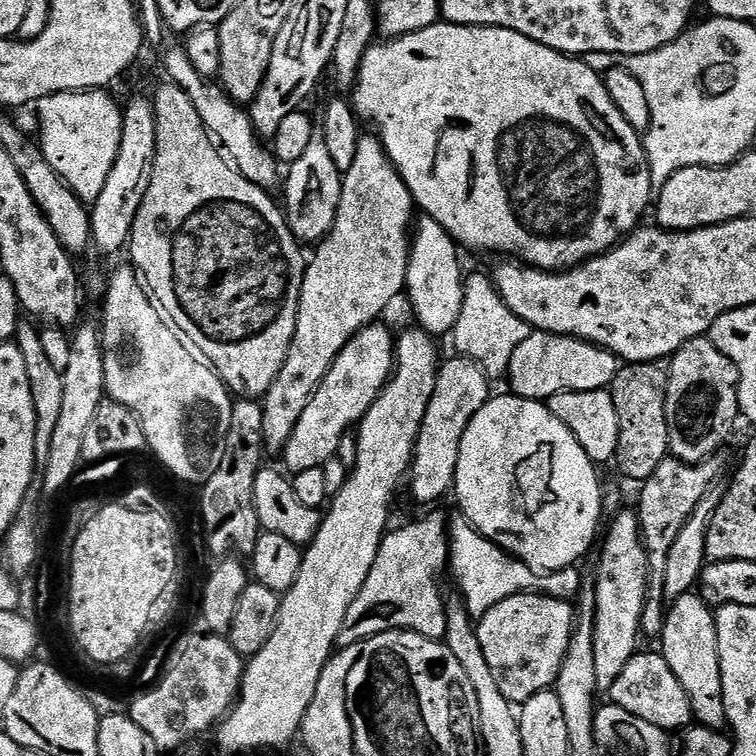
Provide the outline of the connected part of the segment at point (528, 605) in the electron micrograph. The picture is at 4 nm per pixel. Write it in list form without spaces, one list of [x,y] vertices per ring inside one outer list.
[[[520,592],[498,602],[485,616],[479,617],[474,628],[494,682],[506,699],[516,706],[555,685],[572,641],[573,605],[556,596],[536,595],[540,594]]]

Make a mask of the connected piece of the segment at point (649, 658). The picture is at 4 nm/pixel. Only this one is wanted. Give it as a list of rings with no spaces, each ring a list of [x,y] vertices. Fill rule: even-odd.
[[[656,650],[637,651],[636,655],[626,662],[626,666],[622,666],[618,676],[614,678],[610,700],[622,710],[630,710],[630,714],[658,726],[669,734],[687,729],[694,720],[690,698],[686,690],[682,690],[682,682],[678,682],[664,655]]]

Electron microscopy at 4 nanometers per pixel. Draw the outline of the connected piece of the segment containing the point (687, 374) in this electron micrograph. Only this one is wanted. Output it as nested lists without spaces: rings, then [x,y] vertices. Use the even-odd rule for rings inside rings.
[[[701,338],[699,340],[688,340],[683,346],[670,357],[670,363],[667,365],[668,370],[668,389],[666,390],[666,430],[668,431],[668,451],[671,459],[680,460],[683,464],[700,464],[703,460],[713,459],[717,454],[716,451],[723,446],[728,440],[728,435],[732,432],[732,427],[735,426],[736,420],[740,416],[740,403],[738,402],[738,394],[736,393],[736,386],[738,377],[736,374],[736,367],[730,362],[730,358],[726,358],[718,349],[712,345],[711,340]]]

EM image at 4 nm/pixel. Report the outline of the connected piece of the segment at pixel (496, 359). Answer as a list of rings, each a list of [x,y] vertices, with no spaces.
[[[470,274],[465,277],[462,310],[450,334],[459,355],[479,364],[490,380],[503,379],[507,375],[514,350],[531,333],[529,325],[510,312],[500,296],[495,295],[494,286],[486,274]]]

